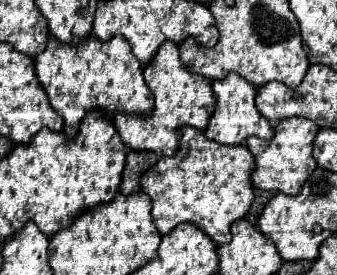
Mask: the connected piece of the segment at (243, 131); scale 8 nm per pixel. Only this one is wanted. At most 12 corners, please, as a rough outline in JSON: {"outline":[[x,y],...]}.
{"outline":[[228,74],[212,84],[216,112],[206,136],[244,144],[274,130],[258,112],[256,88]]}

